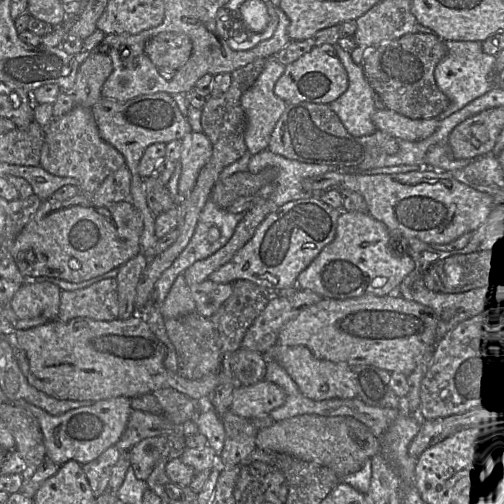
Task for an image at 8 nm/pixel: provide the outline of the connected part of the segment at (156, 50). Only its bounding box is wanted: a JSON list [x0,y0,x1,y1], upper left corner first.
[144,32,192,70]

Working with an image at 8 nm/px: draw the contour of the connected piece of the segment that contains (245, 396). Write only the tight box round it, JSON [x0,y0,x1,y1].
[230,380,286,419]

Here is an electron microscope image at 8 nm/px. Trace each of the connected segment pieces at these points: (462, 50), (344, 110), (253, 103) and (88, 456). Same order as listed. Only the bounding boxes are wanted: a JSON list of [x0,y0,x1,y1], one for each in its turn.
[[434,41,496,120],[329,45,376,137],[241,56,288,155],[11,397,132,466]]

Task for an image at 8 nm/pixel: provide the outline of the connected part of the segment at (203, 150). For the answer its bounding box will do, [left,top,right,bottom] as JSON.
[179,132,213,198]

